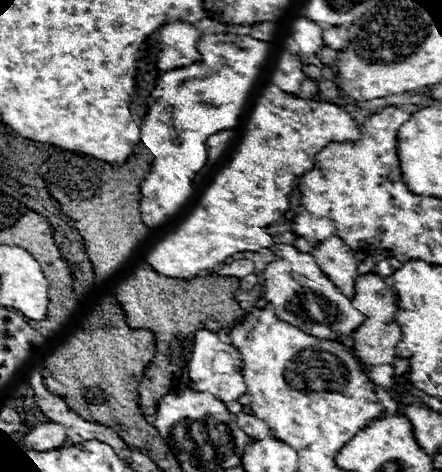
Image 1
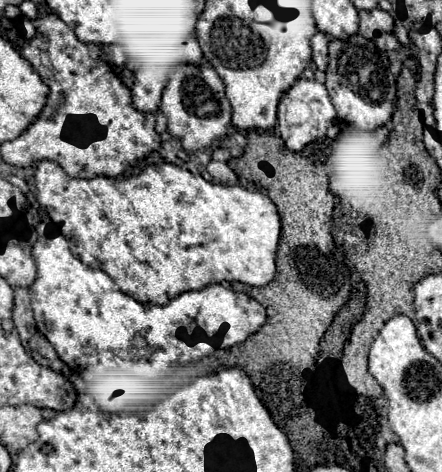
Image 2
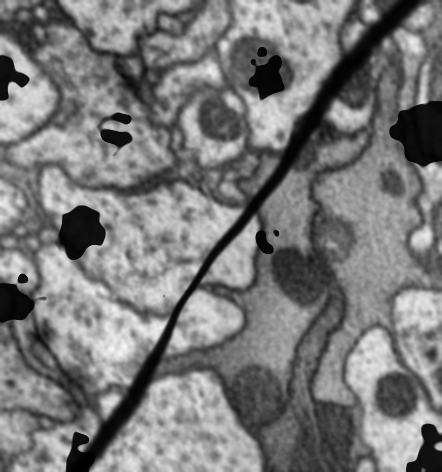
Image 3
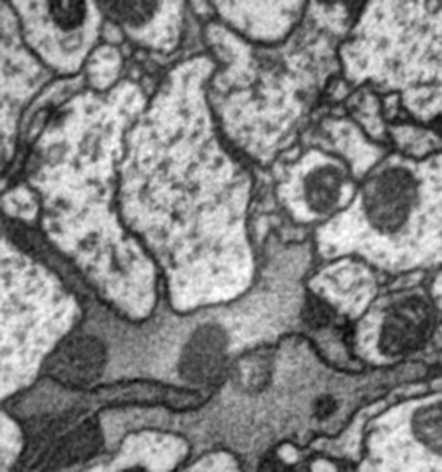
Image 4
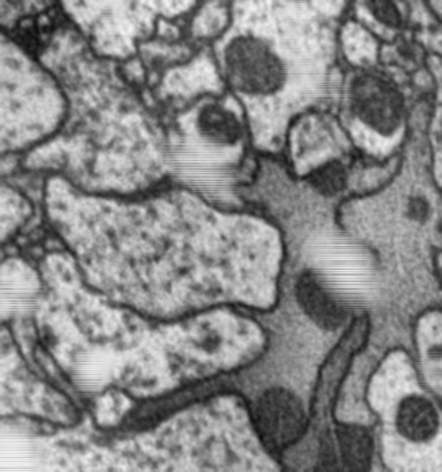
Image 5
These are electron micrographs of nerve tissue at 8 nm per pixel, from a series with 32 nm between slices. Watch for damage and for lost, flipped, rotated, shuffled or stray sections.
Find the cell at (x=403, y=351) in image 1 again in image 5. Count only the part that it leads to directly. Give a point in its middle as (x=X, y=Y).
(x=168, y=32)

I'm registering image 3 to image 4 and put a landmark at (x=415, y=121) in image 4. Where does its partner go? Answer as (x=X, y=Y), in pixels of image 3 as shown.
(x=194, y=9)

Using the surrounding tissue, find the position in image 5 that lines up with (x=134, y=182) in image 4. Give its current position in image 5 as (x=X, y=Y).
(x=137, y=295)

